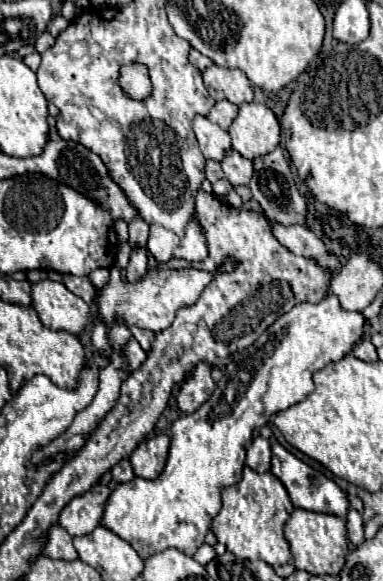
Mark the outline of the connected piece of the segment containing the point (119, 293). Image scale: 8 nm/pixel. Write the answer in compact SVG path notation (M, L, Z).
M114 267L114 269L110 269L108 285L96 293L98 319L106 325L110 325L110 321L122 321L128 327L138 325L138 327L150 329L154 333L160 333L166 327L170 327L170 323L174 321L174 315L180 307L192 305L200 297L202 289L212 281L212 277L214 277L212 273L198 271L198 269L172 271L168 267L156 267L156 269L148 271L142 281L128 283L128 281L122 281L120 269Z

